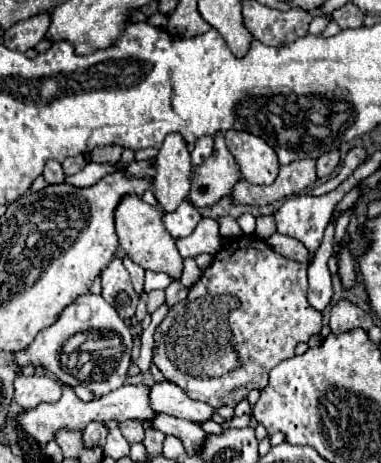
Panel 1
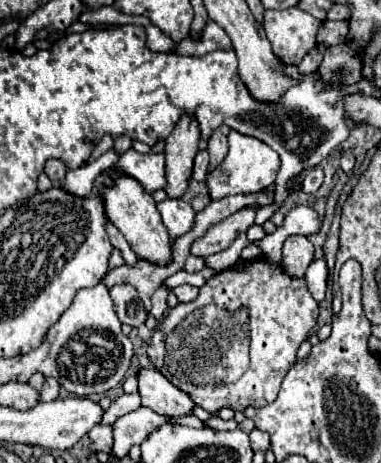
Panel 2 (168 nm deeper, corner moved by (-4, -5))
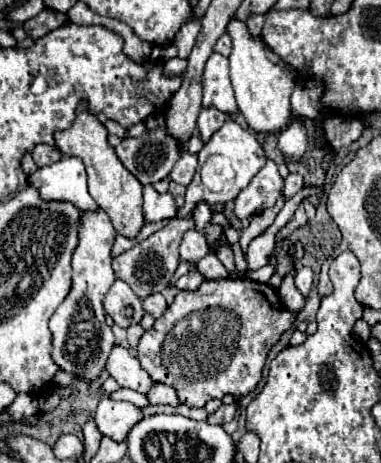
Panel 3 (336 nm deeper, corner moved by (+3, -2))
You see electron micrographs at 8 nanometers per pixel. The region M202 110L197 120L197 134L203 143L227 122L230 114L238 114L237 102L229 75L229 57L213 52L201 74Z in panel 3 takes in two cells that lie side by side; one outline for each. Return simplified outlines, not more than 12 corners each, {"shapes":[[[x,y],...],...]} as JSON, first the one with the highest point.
{"shapes":[[[213,52],[201,74],[203,108],[238,114],[229,57]],[[202,108],[197,134],[203,143],[227,122],[217,108]]]}

